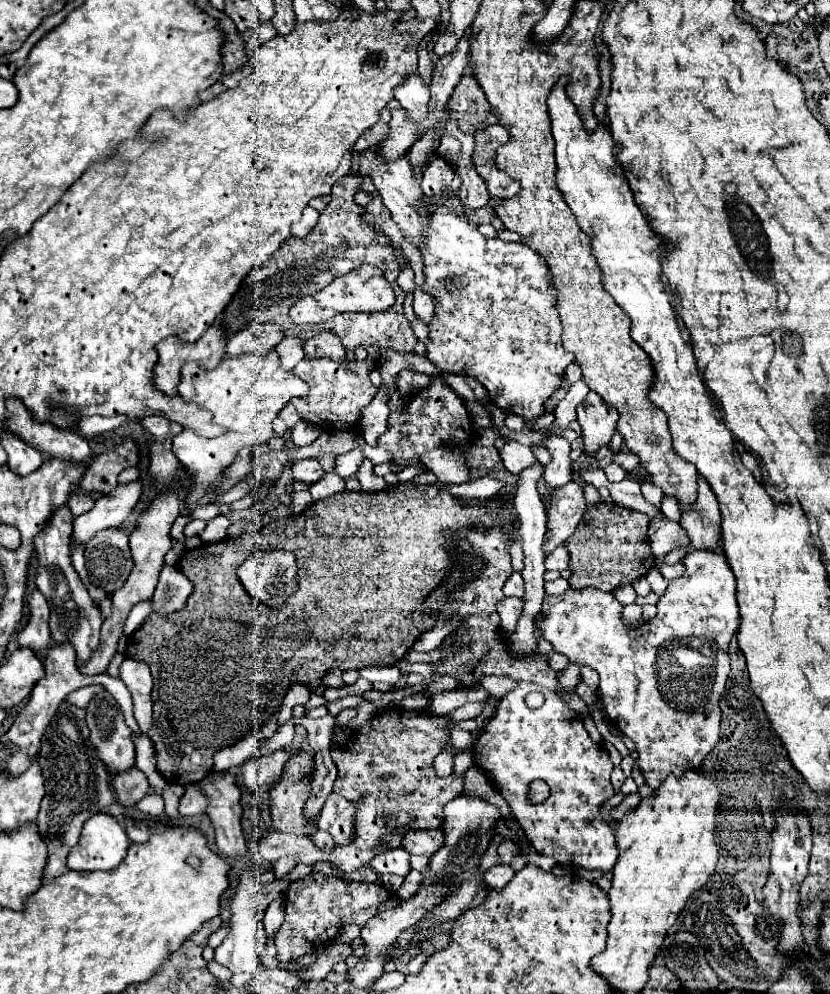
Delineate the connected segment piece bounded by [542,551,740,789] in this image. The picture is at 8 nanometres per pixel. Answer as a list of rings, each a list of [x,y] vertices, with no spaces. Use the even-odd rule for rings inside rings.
[[[694,551],[684,559],[684,565],[684,575],[672,579],[660,597],[656,605],[658,615],[638,629],[624,627],[623,605],[612,593],[596,587],[570,587],[564,595],[546,595],[542,605],[542,613],[546,613],[546,621],[542,621],[544,639],[570,661],[598,671],[598,697],[602,699],[604,711],[608,719],[634,741],[640,757],[640,773],[652,789],[658,789],[670,773],[680,775],[688,767],[700,767],[702,759],[716,745],[720,737],[720,695],[730,673],[728,645],[740,625],[736,579],[726,557],[710,551]]]

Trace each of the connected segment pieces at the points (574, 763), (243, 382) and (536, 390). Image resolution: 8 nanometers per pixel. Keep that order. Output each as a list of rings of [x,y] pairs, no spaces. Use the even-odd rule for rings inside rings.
[[[518,683],[514,691],[500,697],[492,719],[486,721],[482,733],[474,743],[474,763],[484,769],[492,785],[502,785],[502,797],[510,805],[520,827],[540,855],[552,857],[558,865],[578,865],[590,871],[598,869],[602,873],[608,873],[618,861],[614,829],[604,819],[604,803],[614,795],[610,783],[614,765],[608,751],[602,745],[592,743],[582,719],[568,705],[564,705],[556,693],[544,693],[544,705],[540,709],[528,709],[524,697],[536,689],[538,687],[532,683]],[[534,779],[544,779],[550,787],[550,795],[542,803],[532,803],[528,799],[528,787]]]
[[[270,351],[266,357],[236,357],[222,359],[220,365],[212,371],[202,371],[196,363],[186,363],[182,367],[182,377],[178,383],[178,395],[186,403],[194,403],[212,413],[212,423],[220,425],[228,433],[218,437],[202,437],[190,427],[184,427],[182,433],[174,437],[172,451],[180,459],[188,475],[188,495],[186,507],[196,505],[216,483],[218,475],[236,461],[244,447],[264,445],[272,435],[272,419],[280,409],[292,399],[306,395],[306,383],[294,373],[286,371],[278,363],[278,353]]]
[[[424,203],[430,217],[432,217],[432,223],[428,227],[428,243],[426,247],[422,249],[422,257],[424,257],[424,275],[426,275],[426,281],[422,285],[422,289],[426,293],[432,293],[438,303],[436,303],[436,321],[430,325],[430,345],[428,345],[428,351],[426,351],[426,357],[438,365],[438,369],[442,369],[444,373],[454,373],[454,363],[462,363],[462,373],[466,377],[472,377],[476,381],[480,381],[488,395],[490,395],[490,401],[500,407],[502,411],[508,411],[508,413],[516,413],[524,419],[536,419],[538,415],[544,413],[544,403],[548,401],[548,397],[560,387],[562,383],[562,375],[564,375],[564,369],[574,361],[574,355],[568,353],[564,347],[562,347],[562,323],[560,323],[560,317],[558,317],[558,309],[556,309],[556,289],[552,285],[552,271],[550,267],[546,265],[546,261],[538,255],[538,251],[534,249],[528,249],[526,245],[522,243],[504,243],[502,239],[494,237],[484,237],[478,227],[468,221],[466,217],[462,215],[456,215],[454,211],[450,211],[448,207],[444,207],[442,203]]]

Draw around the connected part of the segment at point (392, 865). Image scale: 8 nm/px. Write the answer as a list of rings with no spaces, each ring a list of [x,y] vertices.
[[[396,847],[396,849],[382,849],[380,853],[374,855],[374,859],[370,861],[370,867],[380,873],[380,875],[402,875],[406,877],[410,871],[410,855],[406,853],[406,849]]]

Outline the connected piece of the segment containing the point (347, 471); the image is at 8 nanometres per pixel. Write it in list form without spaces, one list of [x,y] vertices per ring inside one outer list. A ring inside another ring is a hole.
[[[354,449],[346,455],[338,455],[336,457],[336,465],[334,465],[334,473],[344,477],[344,479],[350,479],[362,465],[364,457],[362,457],[362,451],[360,449]]]

